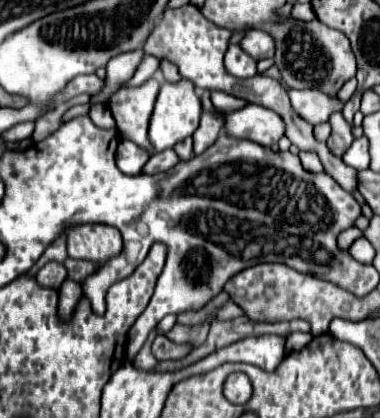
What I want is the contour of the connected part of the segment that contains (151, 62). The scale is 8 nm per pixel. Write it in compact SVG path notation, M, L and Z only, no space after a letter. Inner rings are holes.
M143 55L141 63L139 63L139 67L135 71L135 75L125 85L121 85L121 89L123 87L139 87L139 83L145 83L147 79L151 79L157 69L159 69L159 61L153 55Z

